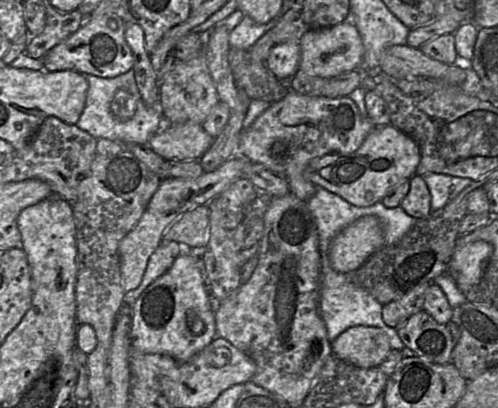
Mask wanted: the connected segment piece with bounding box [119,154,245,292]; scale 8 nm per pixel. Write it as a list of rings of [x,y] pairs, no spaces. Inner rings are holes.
[[[236,154],[213,172],[204,173],[195,179],[169,177],[163,179],[158,190],[150,200],[142,218],[137,225],[122,239],[119,245],[122,282],[126,292],[136,289],[151,255],[161,245],[164,233],[184,214],[194,208],[207,205],[223,193],[235,181],[244,177],[245,158]]]

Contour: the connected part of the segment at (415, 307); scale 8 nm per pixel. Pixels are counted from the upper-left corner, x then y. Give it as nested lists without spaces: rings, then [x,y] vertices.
[[[434,280],[430,284],[424,283],[415,287],[400,299],[384,305],[382,318],[385,324],[396,328],[405,323],[412,315],[422,311],[426,290],[433,284]]]

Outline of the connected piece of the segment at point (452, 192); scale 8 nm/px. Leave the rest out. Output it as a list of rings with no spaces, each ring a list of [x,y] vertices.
[[[426,173],[423,179],[431,193],[431,209],[439,210],[452,201],[462,190],[474,182],[470,178],[440,173]]]

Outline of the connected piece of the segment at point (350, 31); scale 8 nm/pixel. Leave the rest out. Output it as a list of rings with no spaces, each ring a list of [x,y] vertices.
[[[351,20],[327,28],[310,29],[300,40],[300,47],[299,69],[309,76],[330,79],[346,72],[360,70],[363,63],[362,37]]]

